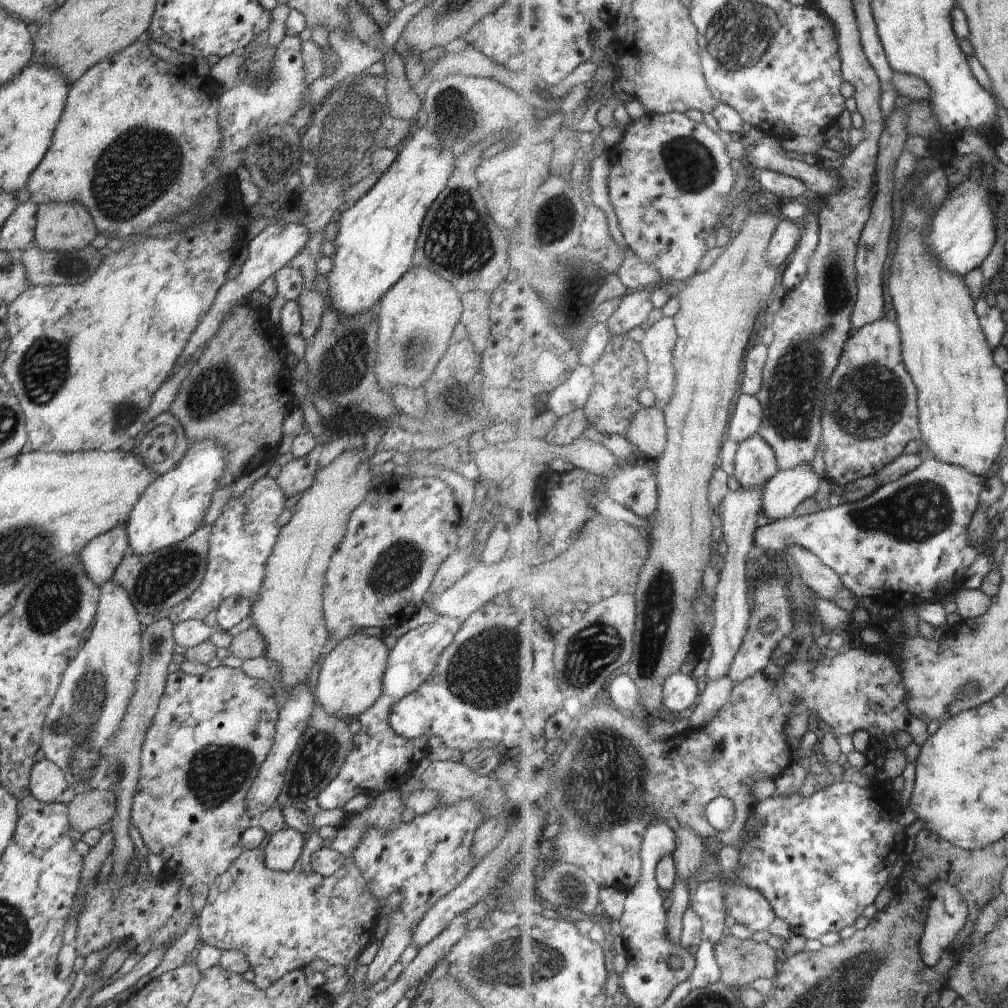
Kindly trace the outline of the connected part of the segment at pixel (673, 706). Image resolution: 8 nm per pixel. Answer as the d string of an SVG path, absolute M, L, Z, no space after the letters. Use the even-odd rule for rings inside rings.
M680 672L668 678L664 690L664 704L668 710L675 713L686 712L696 706L700 696L700 684L694 676Z

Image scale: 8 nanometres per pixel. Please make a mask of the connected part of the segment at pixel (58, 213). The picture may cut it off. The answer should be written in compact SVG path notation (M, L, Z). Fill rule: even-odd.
M42 203L37 206L33 243L45 251L79 251L92 244L96 238L97 226L92 215L80 203Z

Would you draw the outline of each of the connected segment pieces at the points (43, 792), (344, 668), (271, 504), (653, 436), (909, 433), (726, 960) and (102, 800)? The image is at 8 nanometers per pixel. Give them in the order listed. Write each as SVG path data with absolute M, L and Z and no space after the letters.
M46 759L32 766L28 792L42 803L54 803L68 787L62 770Z
M357 633L340 641L324 660L318 674L315 694L324 712L349 722L369 710L382 694L382 676L386 672L388 654L382 639L366 634Z
M268 475L252 483L241 497L230 497L222 508L222 514L212 525L207 570L202 583L196 592L166 613L173 625L188 620L203 621L226 598L236 594L244 596L250 604L258 602L266 566L280 534L277 518L285 510L287 498L277 480Z
M656 407L640 408L639 414L632 420L628 438L642 450L645 459L663 457L669 440L665 410L658 410Z
M884 318L855 331L848 340L840 366L831 377L826 398L823 441L826 446L826 477L847 487L856 480L879 475L886 466L904 456L906 446L923 439L920 428L918 388L904 357L903 331L897 321Z
M724 936L716 944L716 957L723 975L721 982L743 989L762 978L776 979L778 955L768 942Z
M105 785L86 794L76 795L67 806L70 826L84 834L112 819L116 811L116 798Z

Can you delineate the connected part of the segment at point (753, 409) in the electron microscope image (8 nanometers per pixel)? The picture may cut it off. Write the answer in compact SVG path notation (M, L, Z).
M741 394L740 406L736 408L736 420L732 422L732 437L738 443L745 442L757 435L764 422L763 407L753 395Z

